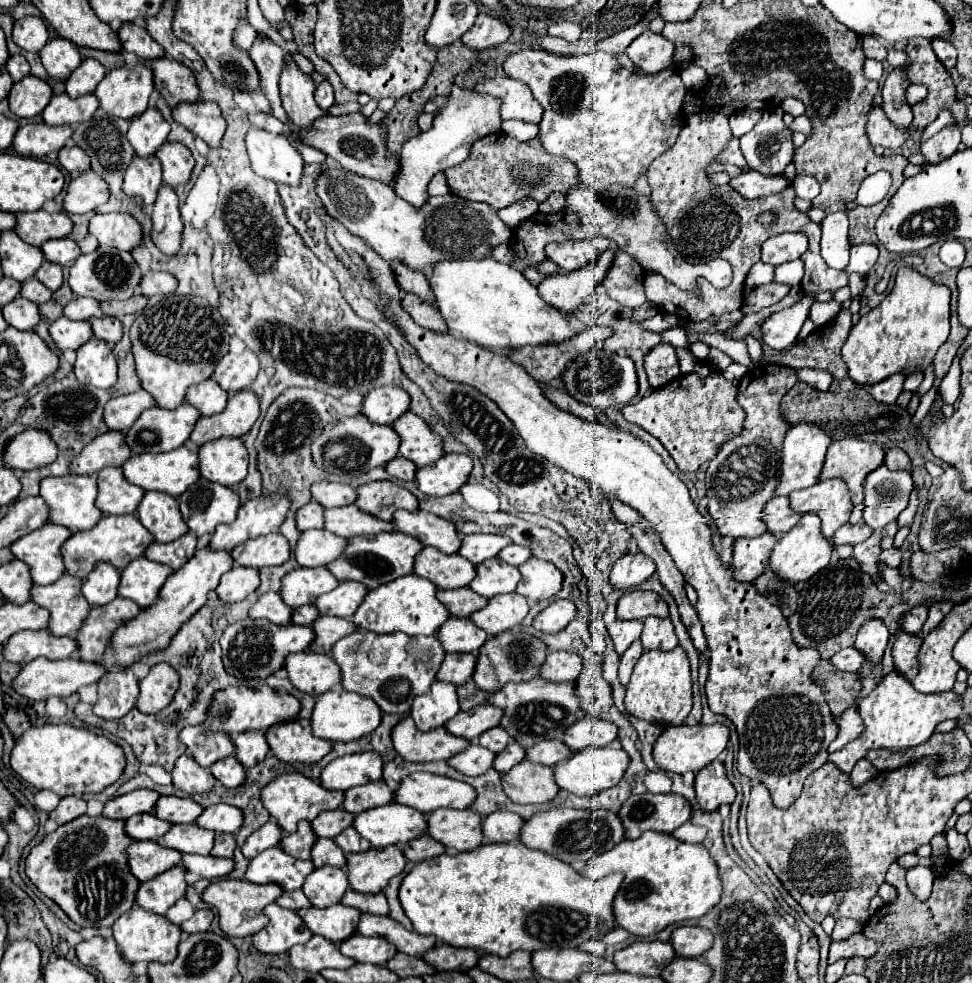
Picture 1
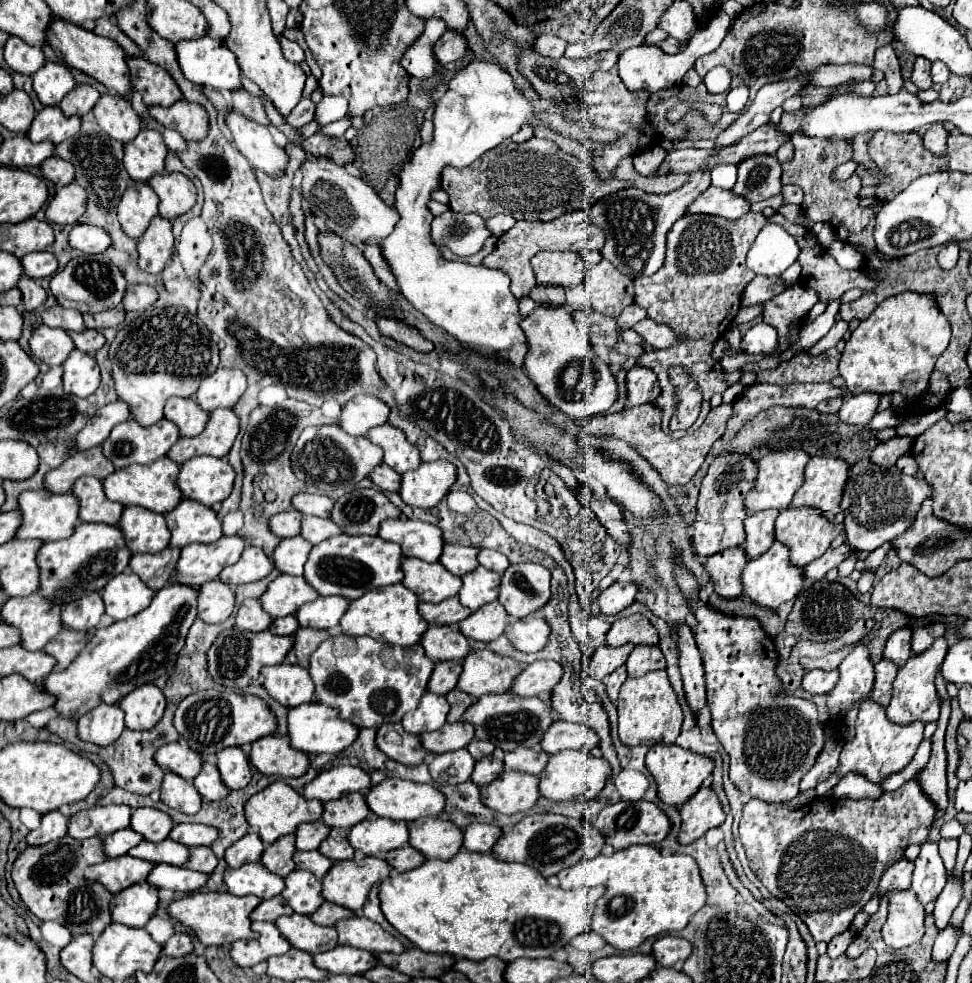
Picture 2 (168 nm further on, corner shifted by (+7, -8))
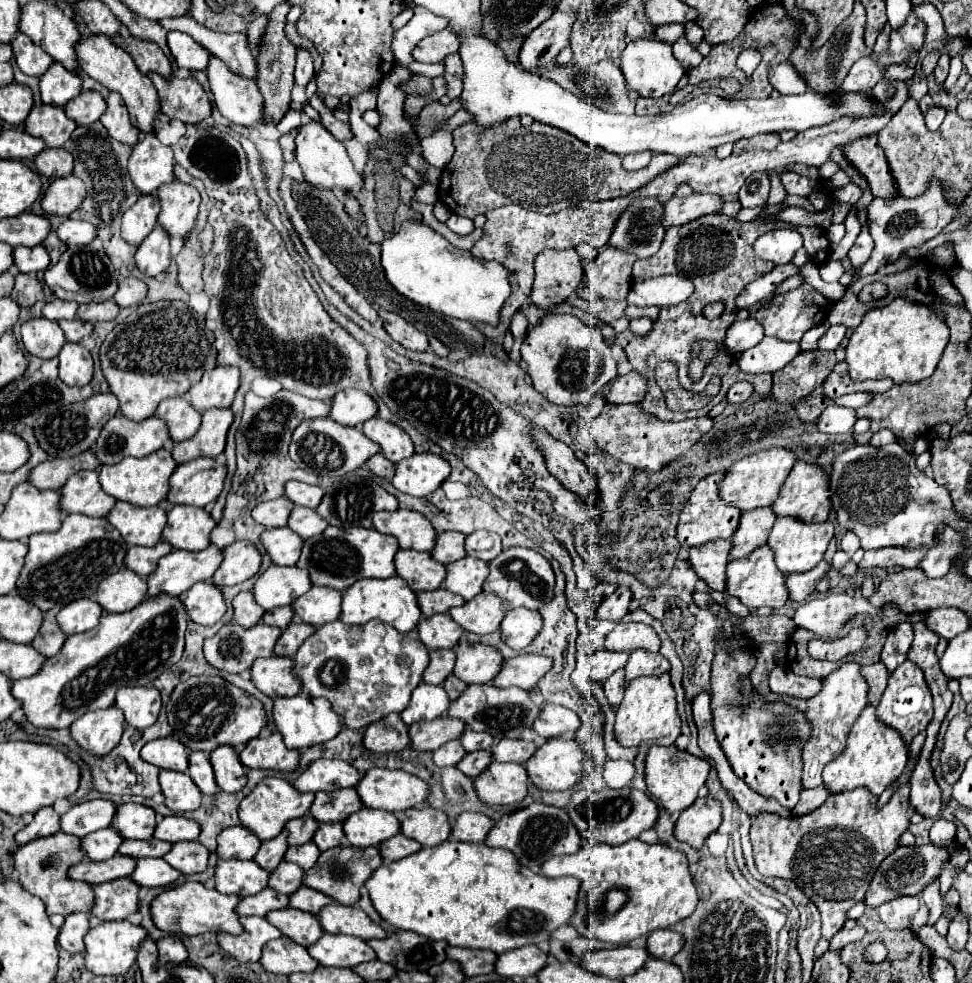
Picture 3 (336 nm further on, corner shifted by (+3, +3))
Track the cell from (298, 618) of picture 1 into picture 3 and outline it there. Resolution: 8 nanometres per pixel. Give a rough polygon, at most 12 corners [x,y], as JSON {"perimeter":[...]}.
{"perimeter":[[292,607],[266,611],[262,621],[286,629],[294,617]]}

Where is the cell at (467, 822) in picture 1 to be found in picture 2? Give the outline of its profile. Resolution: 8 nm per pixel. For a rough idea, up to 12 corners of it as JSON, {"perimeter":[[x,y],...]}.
{"perimeter":[[442,818],[408,822],[410,840],[428,858],[460,852],[462,830]]}

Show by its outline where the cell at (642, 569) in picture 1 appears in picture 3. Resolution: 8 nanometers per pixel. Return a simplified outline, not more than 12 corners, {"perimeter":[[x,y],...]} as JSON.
{"perimeter":[[630,589],[602,601],[596,617],[616,623],[628,613]]}

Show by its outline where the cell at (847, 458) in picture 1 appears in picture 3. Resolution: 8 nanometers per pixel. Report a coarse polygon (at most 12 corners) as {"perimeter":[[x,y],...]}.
{"perimeter":[[796,461],[772,503],[776,517],[824,523],[828,475]]}

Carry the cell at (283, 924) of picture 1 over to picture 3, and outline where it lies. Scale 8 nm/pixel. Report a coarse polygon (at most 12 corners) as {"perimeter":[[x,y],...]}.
{"perimeter":[[240,917],[240,935],[218,933],[240,963],[256,963],[282,933],[264,917]]}

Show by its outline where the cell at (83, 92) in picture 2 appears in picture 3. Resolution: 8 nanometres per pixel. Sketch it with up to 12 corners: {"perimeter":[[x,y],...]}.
{"perimeter":[[80,93],[64,107],[68,119],[90,127],[106,111],[100,93]]}

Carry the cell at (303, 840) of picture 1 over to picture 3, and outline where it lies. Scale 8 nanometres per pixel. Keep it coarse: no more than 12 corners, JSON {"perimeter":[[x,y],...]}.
{"perimeter":[[286,833],[262,841],[254,861],[274,871],[288,849]]}

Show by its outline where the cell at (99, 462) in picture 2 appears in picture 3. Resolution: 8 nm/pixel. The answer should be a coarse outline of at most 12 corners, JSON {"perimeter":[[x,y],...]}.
{"perimeter":[[92,451],[48,459],[30,471],[34,487],[58,491],[70,475],[96,469]]}

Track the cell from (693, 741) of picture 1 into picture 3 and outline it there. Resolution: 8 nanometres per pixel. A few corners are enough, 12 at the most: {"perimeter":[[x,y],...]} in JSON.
{"perimeter":[[652,745],[648,791],[668,813],[696,801],[710,765],[700,757]]}

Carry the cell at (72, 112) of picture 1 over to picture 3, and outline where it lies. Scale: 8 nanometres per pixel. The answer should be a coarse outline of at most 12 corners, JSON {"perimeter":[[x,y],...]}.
{"perimeter":[[32,107],[26,133],[62,147],[76,129],[62,107]]}

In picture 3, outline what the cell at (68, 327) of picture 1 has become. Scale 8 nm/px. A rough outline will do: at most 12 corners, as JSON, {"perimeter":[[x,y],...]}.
{"perimeter":[[30,319],[20,327],[24,349],[52,359],[66,343],[56,321]]}

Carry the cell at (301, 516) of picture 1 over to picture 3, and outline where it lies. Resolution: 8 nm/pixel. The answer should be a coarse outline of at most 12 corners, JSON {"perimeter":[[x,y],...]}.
{"perimeter":[[286,497],[252,509],[256,523],[284,527],[294,503]]}

